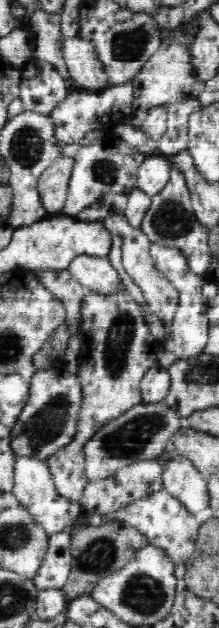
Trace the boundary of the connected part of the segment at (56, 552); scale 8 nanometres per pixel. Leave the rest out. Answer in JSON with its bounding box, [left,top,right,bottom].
[31,532,70,591]

